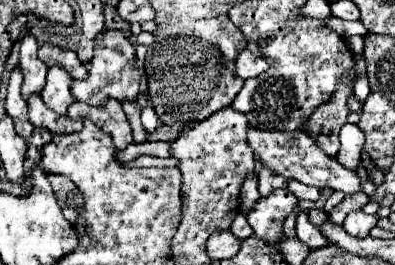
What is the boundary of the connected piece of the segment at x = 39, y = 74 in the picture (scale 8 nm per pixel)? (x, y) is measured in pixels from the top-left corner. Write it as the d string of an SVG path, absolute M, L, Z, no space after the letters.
M25 36L21 42L21 54L19 54L19 66L25 74L25 82L23 82L23 98L27 100L33 94L41 94L43 86L45 86L45 78L47 78L47 64L43 64L37 58L37 40L33 36Z

